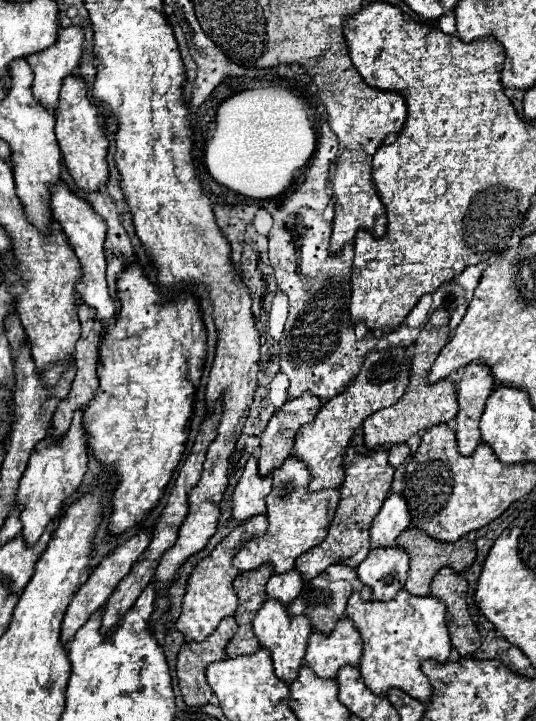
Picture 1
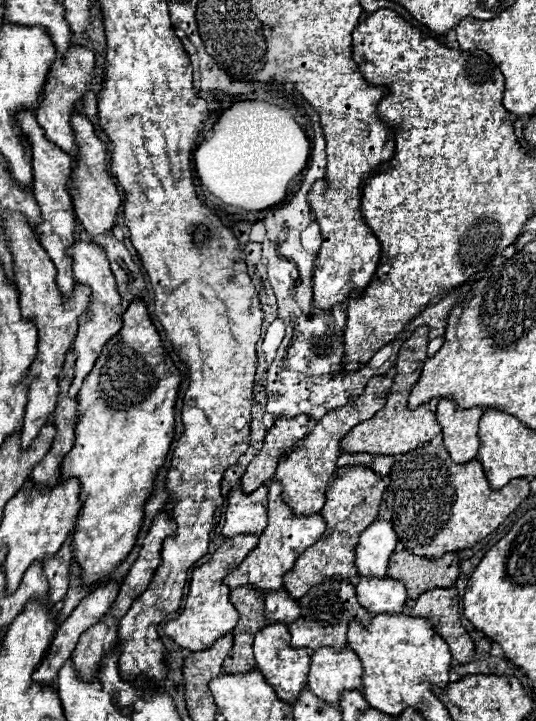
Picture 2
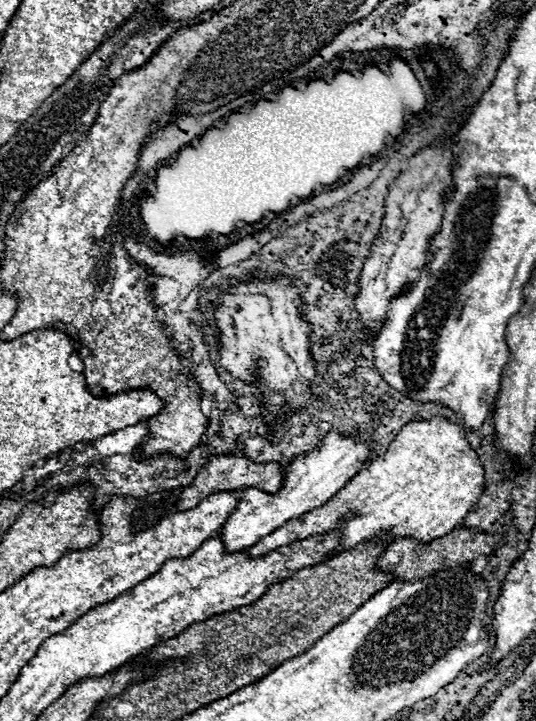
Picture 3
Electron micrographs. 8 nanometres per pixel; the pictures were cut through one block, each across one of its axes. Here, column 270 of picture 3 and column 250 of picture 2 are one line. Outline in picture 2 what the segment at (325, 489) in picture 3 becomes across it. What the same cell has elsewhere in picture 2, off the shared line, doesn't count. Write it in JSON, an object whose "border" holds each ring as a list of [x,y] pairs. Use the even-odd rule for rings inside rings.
{"border":[[[236,486],[228,494],[228,508],[226,508],[226,524],[222,534],[226,538],[234,538],[238,534],[262,534],[268,524],[268,490],[254,490],[252,494],[244,494],[240,486]]]}

